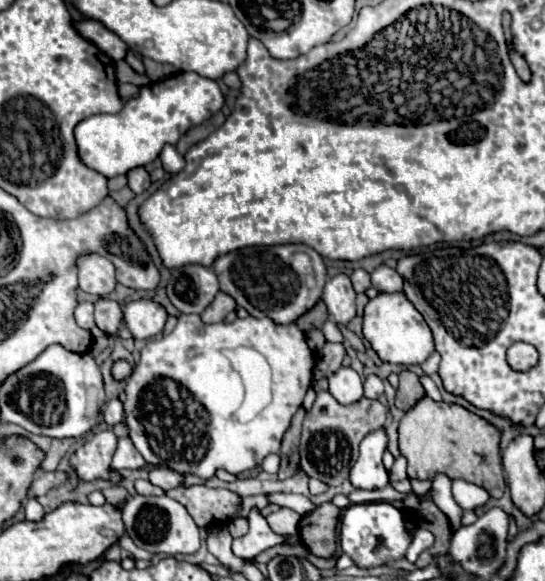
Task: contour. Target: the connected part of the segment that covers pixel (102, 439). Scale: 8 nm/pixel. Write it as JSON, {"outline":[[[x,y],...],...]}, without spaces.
{"outline":[[[100,431],[70,457],[70,463],[82,481],[100,477],[118,481],[116,471],[110,471],[110,459],[116,451],[116,441],[118,439],[112,431]]]}

